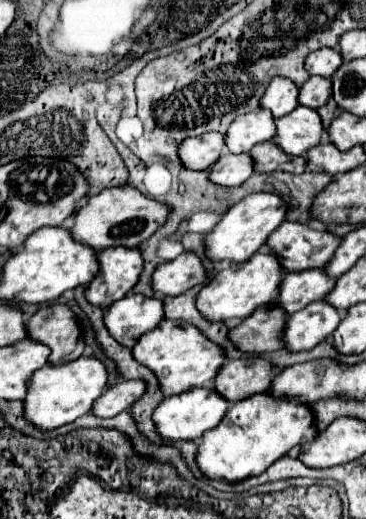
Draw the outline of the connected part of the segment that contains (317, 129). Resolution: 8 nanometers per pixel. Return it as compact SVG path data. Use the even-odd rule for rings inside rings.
M299 105L289 115L275 119L277 135L275 143L289 155L303 155L315 147L323 133L321 117L315 109Z

